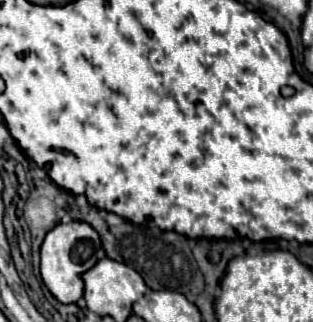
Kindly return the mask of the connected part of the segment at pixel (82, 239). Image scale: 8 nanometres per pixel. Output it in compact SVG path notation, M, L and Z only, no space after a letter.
M72 220L68 224L58 224L56 228L52 228L46 234L42 248L40 248L40 274L42 274L46 288L60 302L70 304L70 302L78 302L82 298L82 292L84 292L82 274L98 262L98 256L94 258L94 244L96 244L96 252L98 252L98 248L100 248L98 232L90 224L78 222L78 220Z

